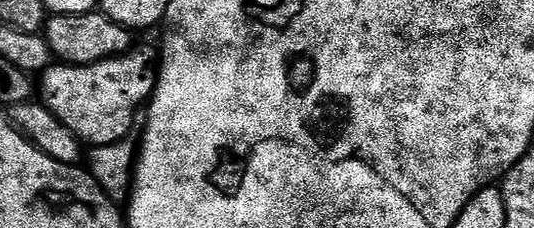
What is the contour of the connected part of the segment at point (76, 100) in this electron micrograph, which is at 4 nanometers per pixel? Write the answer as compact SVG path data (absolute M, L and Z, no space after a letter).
M131 48L130 52L123 53L120 57L109 57L107 61L97 61L91 65L68 65L65 63L51 64L50 68L41 74L40 100L47 105L68 127L78 140L87 146L107 145L116 143L120 139L131 136L134 120L138 117L138 108L145 106L150 98L154 96L154 87L158 84L159 62L156 60L156 53L150 49Z

